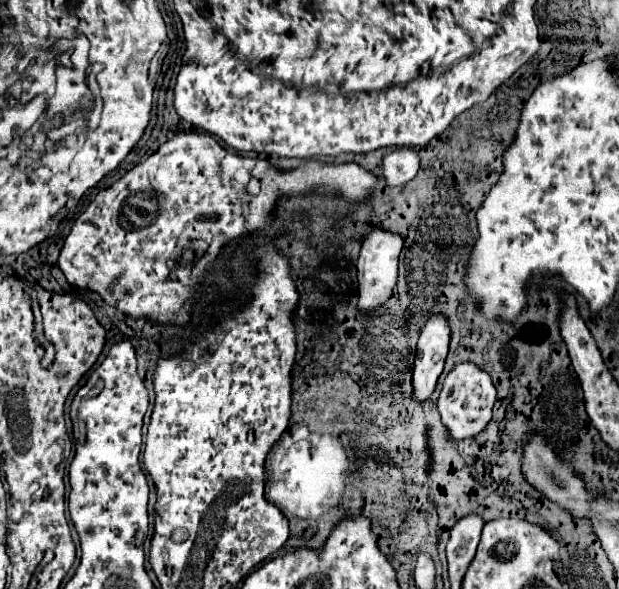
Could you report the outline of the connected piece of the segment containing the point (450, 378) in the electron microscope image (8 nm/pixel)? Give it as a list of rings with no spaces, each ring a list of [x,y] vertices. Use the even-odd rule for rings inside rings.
[[[460,361],[444,379],[444,385],[438,397],[438,411],[452,439],[462,441],[478,435],[488,425],[488,421],[492,419],[494,401],[496,401],[496,387],[492,385],[490,375],[472,361]]]

